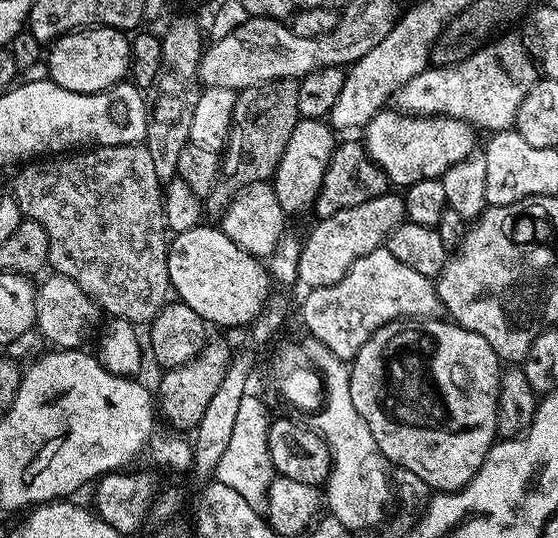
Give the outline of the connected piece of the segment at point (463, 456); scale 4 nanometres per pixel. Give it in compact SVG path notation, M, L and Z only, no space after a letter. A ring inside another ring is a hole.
M448 319L393 320L375 330L351 362L351 402L355 402L355 410L363 414L363 422L367 422L371 434L375 434L375 442L379 442L379 450L390 465L419 474L419 478L438 493L457 492L471 482L498 439L497 399L502 371L502 361L487 338Z

